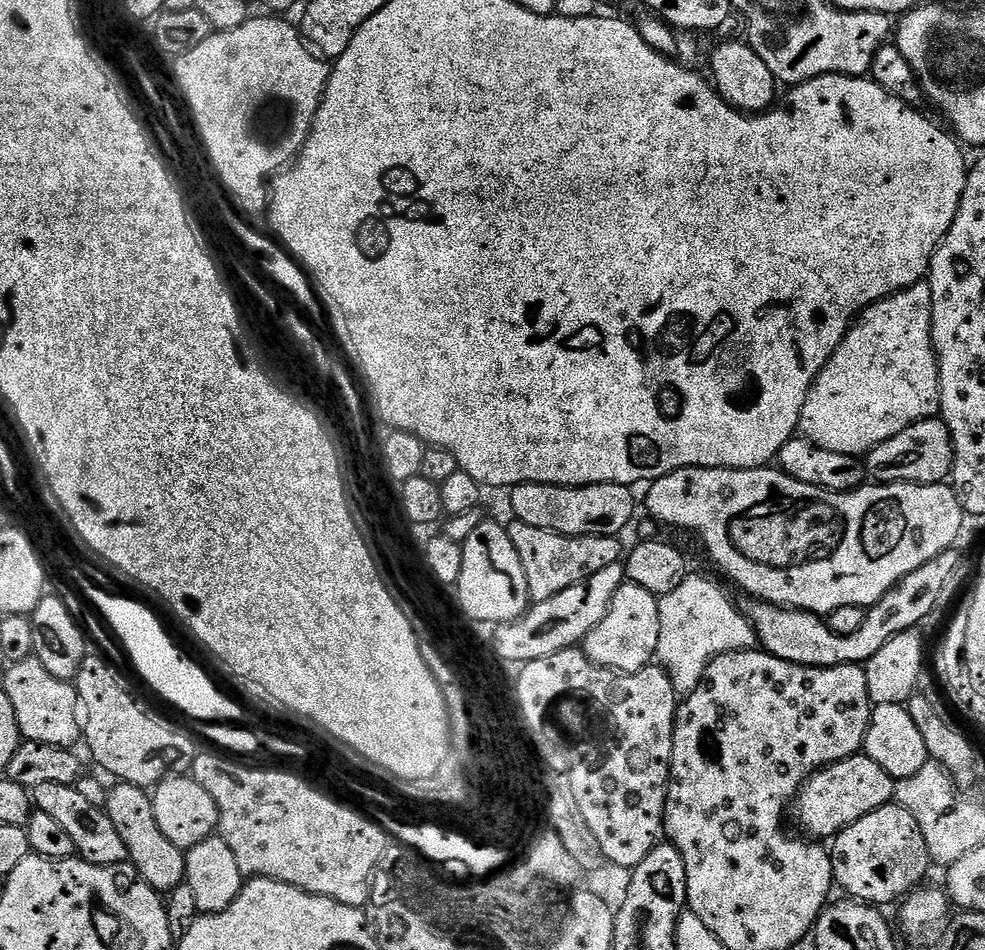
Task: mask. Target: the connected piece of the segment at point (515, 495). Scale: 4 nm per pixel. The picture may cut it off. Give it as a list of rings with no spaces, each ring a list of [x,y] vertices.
[[[517,484],[507,493],[512,516],[526,522],[526,526],[538,526],[538,530],[550,530],[563,536],[615,536],[632,520],[636,512],[633,489],[626,484],[587,484],[571,488],[553,484]]]

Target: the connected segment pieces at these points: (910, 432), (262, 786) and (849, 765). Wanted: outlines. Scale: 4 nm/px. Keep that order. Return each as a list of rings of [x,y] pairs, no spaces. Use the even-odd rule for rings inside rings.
[[[943,419],[919,420],[867,453],[867,475],[876,484],[943,484],[951,477],[954,446]]]
[[[211,750],[197,751],[190,774],[198,786],[204,787],[210,793],[210,798],[214,798],[220,823],[218,834],[226,846],[230,846],[238,862],[238,870],[242,870],[246,878],[286,882],[304,892],[325,896],[334,902],[342,902],[358,909],[363,909],[369,903],[371,896],[368,872],[371,872],[384,848],[384,837],[371,824],[364,824],[352,813],[344,812],[343,808],[321,799],[316,793],[309,792],[303,784],[288,779],[288,776],[240,771],[232,768],[231,762]]]
[[[857,754],[813,774],[796,797],[794,812],[796,808],[796,820],[802,831],[812,835],[809,837],[835,838],[846,826],[858,822],[858,818],[866,818],[866,814],[893,803],[895,794],[896,781],[892,776],[869,756]]]

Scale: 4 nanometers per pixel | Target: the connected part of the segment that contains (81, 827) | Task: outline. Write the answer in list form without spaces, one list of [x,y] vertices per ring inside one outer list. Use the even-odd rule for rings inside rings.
[[[46,782],[31,789],[31,793],[35,811],[50,814],[50,818],[54,818],[54,822],[58,822],[58,826],[62,826],[62,830],[70,834],[79,859],[98,866],[123,865],[128,860],[126,842],[122,842],[118,830],[114,830],[114,822],[110,822],[108,813],[98,806],[93,806],[83,794],[78,794],[75,786],[58,786],[58,782]]]

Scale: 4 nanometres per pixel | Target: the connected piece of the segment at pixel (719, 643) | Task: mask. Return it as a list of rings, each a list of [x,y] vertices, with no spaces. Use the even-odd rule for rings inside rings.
[[[690,574],[671,594],[659,597],[656,660],[672,680],[677,697],[689,696],[702,682],[708,663],[727,652],[757,647],[756,631],[743,611],[708,576]]]

